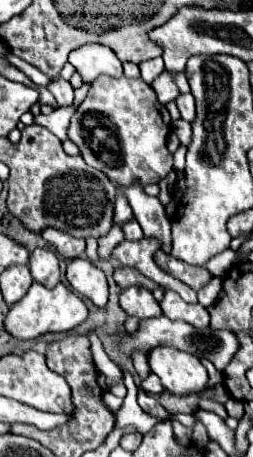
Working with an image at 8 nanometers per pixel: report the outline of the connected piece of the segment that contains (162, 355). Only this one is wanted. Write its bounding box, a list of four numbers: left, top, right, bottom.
[148,349,208,395]

